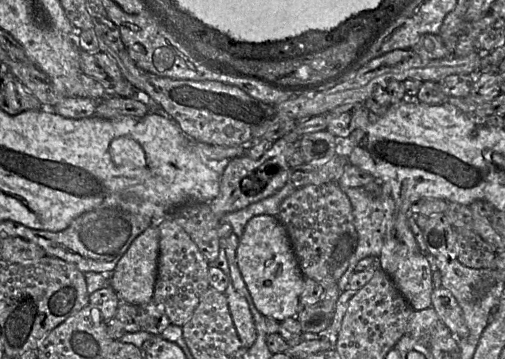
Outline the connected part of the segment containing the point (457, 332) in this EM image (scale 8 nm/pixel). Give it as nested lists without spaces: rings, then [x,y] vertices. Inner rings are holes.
[[[433,288],[432,307],[457,341],[468,336],[468,327],[462,309],[447,289]]]

